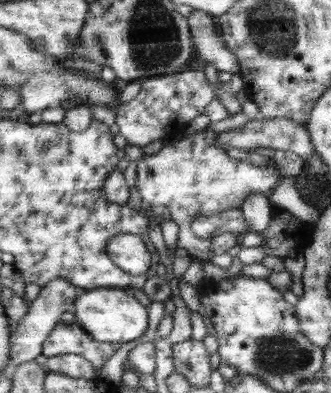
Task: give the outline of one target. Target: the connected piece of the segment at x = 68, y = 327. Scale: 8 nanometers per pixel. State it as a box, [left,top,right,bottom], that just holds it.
[42,321,120,368]

